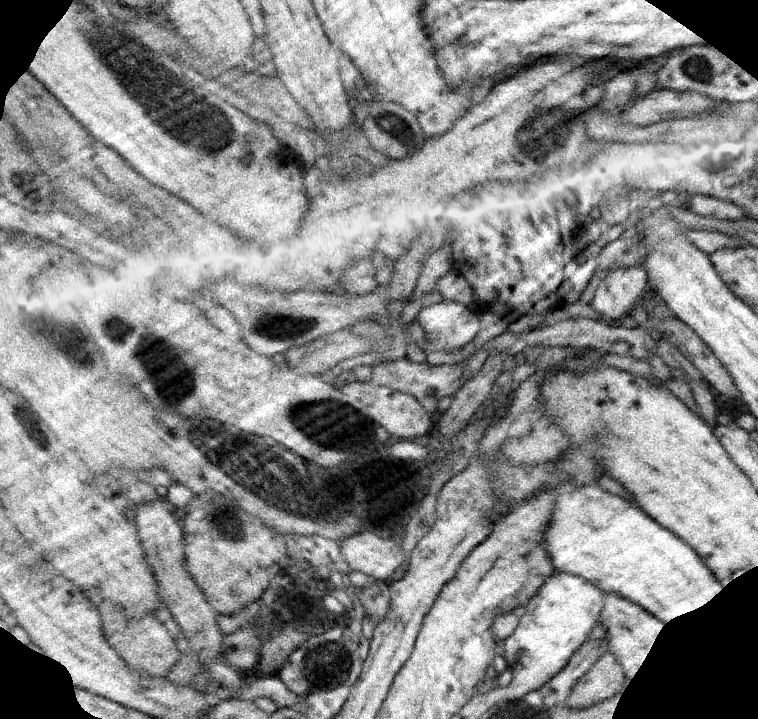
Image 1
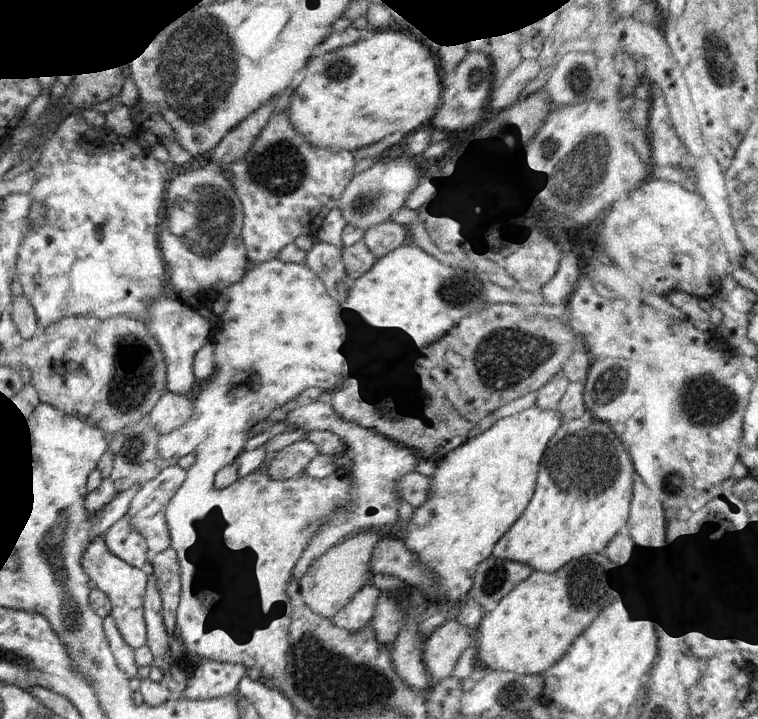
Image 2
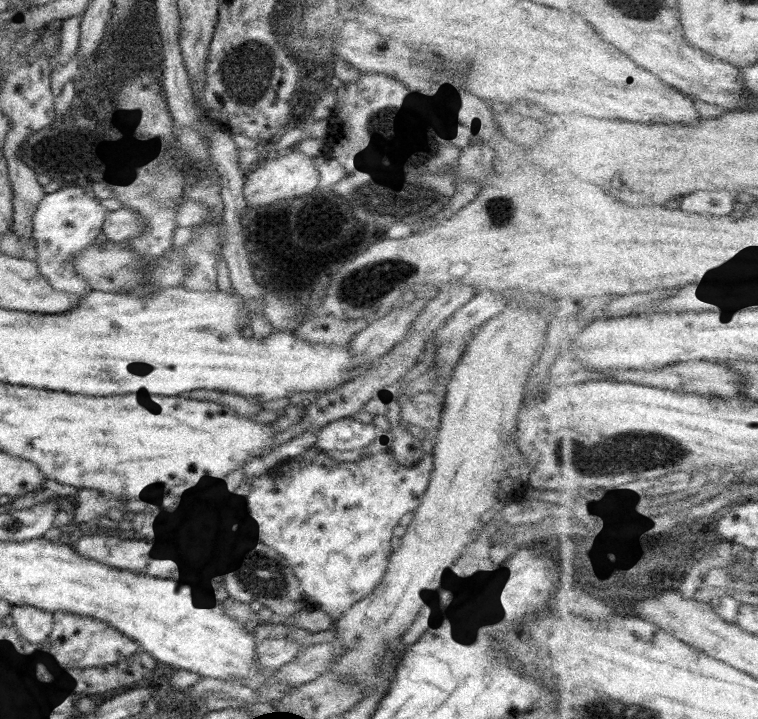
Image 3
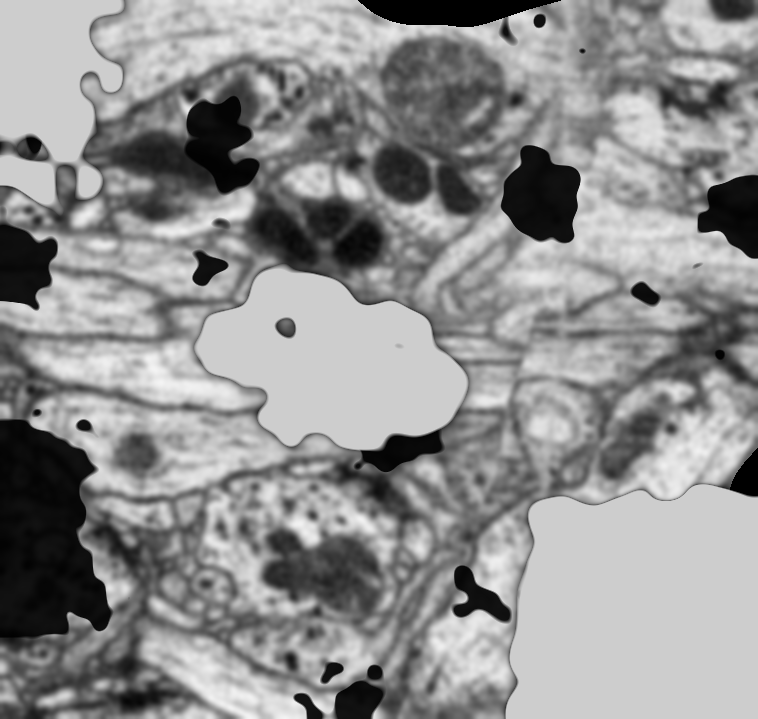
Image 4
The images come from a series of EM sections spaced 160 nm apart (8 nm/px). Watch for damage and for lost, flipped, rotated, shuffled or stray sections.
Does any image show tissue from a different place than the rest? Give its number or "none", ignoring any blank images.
2

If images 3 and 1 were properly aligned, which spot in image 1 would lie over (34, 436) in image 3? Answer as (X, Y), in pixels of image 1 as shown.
(712, 496)

